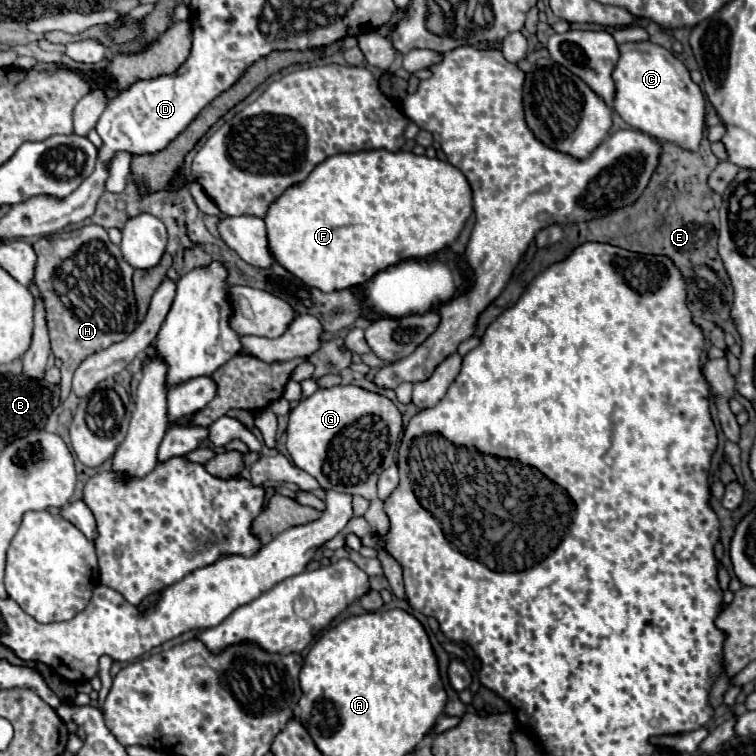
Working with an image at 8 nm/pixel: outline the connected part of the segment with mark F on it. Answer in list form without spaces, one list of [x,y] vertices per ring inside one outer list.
[[[366,150],[336,154],[318,164],[310,176],[288,188],[266,214],[270,252],[296,278],[322,292],[358,288],[372,280],[376,272],[410,258],[426,258],[454,244],[472,214],[472,190],[464,174],[438,158],[416,156],[412,152]]]

